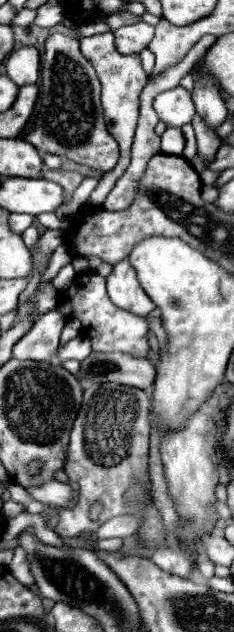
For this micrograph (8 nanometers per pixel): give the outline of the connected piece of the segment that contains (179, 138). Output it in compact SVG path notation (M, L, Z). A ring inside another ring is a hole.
M168 127L164 133L162 133L162 145L160 145L160 151L162 153L168 153L168 155L182 155L182 149L184 149L184 135L178 127Z

